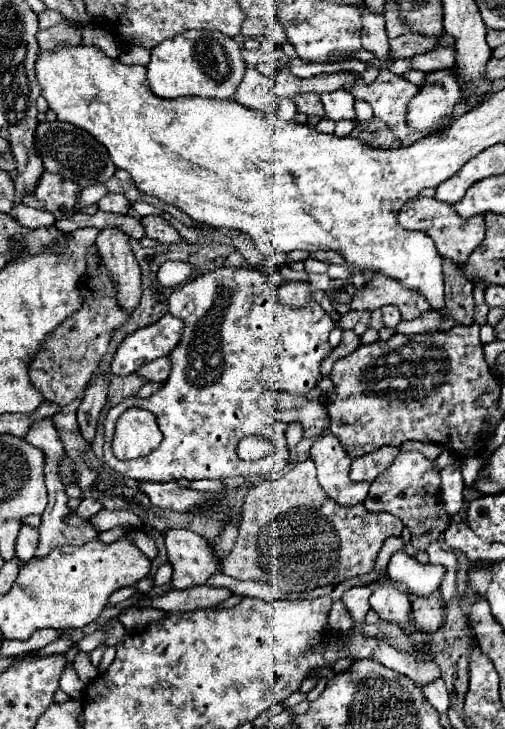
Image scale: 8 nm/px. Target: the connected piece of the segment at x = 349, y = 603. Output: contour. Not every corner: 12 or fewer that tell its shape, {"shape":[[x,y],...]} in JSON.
{"shape":[[368,586],[344,592],[342,604],[354,626],[364,622],[370,610]]}

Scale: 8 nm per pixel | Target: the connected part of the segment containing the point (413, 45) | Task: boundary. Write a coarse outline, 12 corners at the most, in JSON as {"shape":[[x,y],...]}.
{"shape":[[408,32],[390,40],[392,58],[412,58],[436,48],[438,36]]}

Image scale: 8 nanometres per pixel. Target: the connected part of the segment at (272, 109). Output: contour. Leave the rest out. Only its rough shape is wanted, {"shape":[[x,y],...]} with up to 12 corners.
{"shape":[[246,68],[234,100],[276,114],[274,82]]}

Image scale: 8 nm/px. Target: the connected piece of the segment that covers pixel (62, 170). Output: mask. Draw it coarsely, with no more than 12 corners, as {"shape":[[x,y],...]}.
{"shape":[[38,122],[44,170],[78,186],[106,182],[116,166],[88,132]]}

